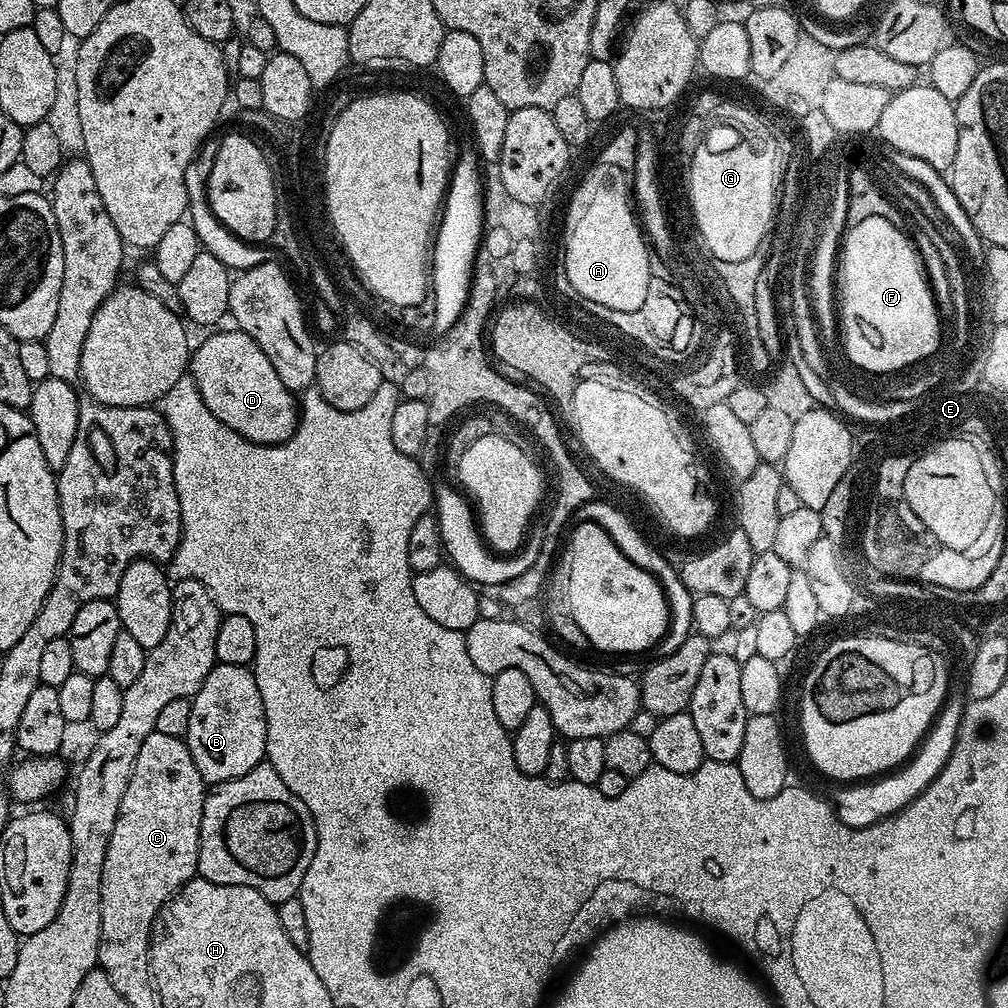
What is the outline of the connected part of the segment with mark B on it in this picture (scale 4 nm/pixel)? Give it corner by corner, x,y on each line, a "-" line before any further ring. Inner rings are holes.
217,662
206,674
206,682
191,697
190,726
186,743
198,766
198,774
212,786
224,780
233,780
258,766
266,756
266,710
262,706
262,694
258,694
258,682
253,669
248,666
230,666

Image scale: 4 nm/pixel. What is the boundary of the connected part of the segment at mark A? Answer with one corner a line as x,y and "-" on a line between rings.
588,170
584,178
568,204
568,220
572,225
568,228
562,251
566,275
574,289
594,303
618,311
638,310
642,302
646,301
654,265
648,261
650,248
634,211
633,193
623,188
620,178
604,170
596,173

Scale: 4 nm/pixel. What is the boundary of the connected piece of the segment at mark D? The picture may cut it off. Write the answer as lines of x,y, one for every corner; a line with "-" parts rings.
239,330
233,332
216,332
205,335
204,341
190,352
190,375
206,402
206,410
218,418
218,422
226,422
230,430
234,430
242,438
255,444
281,444
294,434
298,423
298,400
278,378
278,370
270,366
270,358
262,354
262,346
250,338
250,334

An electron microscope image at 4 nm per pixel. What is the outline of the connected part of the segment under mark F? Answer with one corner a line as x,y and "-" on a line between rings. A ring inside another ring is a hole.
867,217
848,229
848,233
843,233
838,253
835,286
838,328
842,340
844,336
843,355
888,373
936,354
942,339
942,317
932,316
936,297
909,233
882,217

